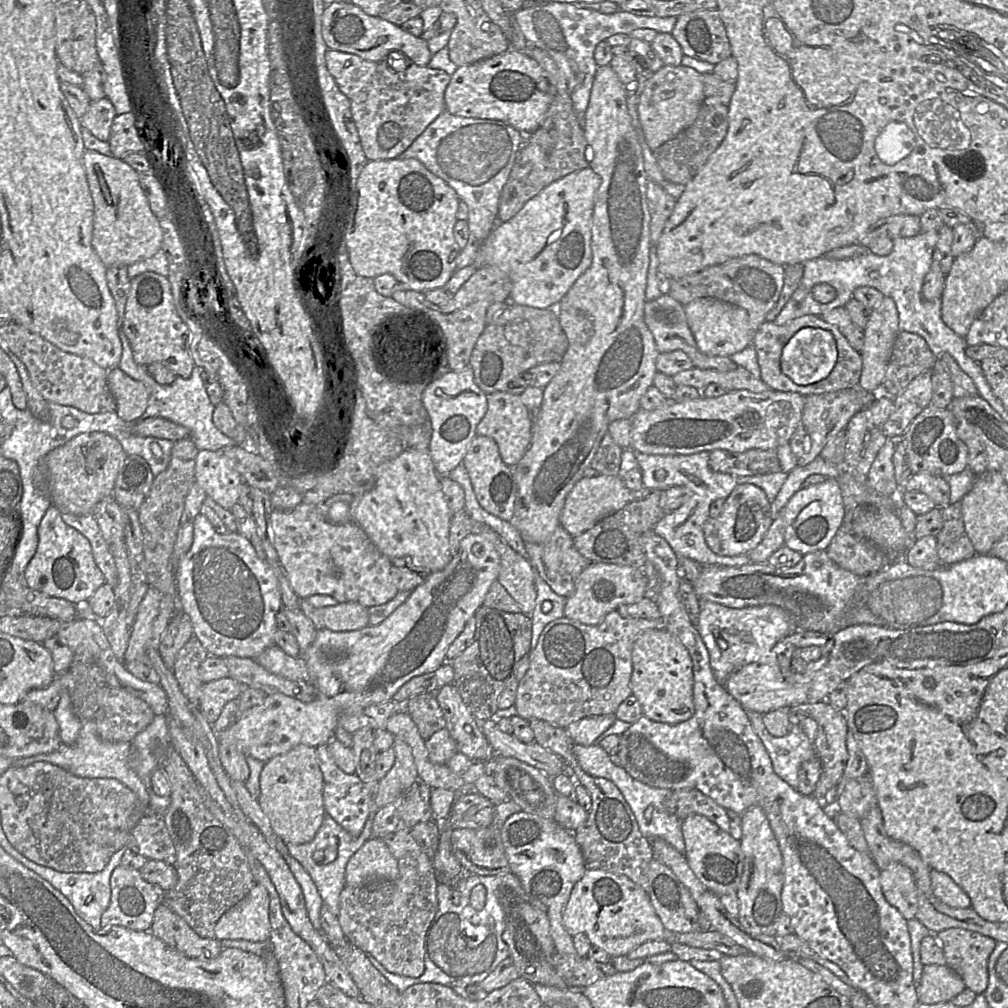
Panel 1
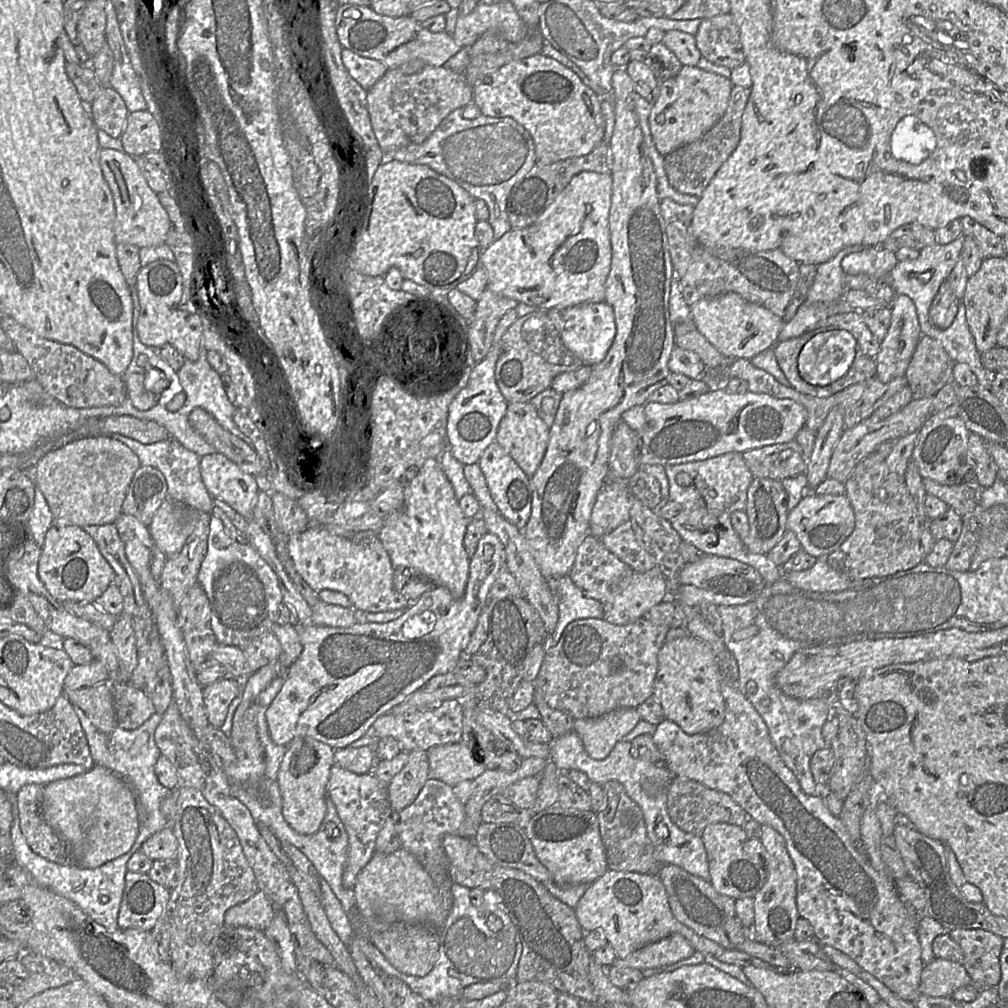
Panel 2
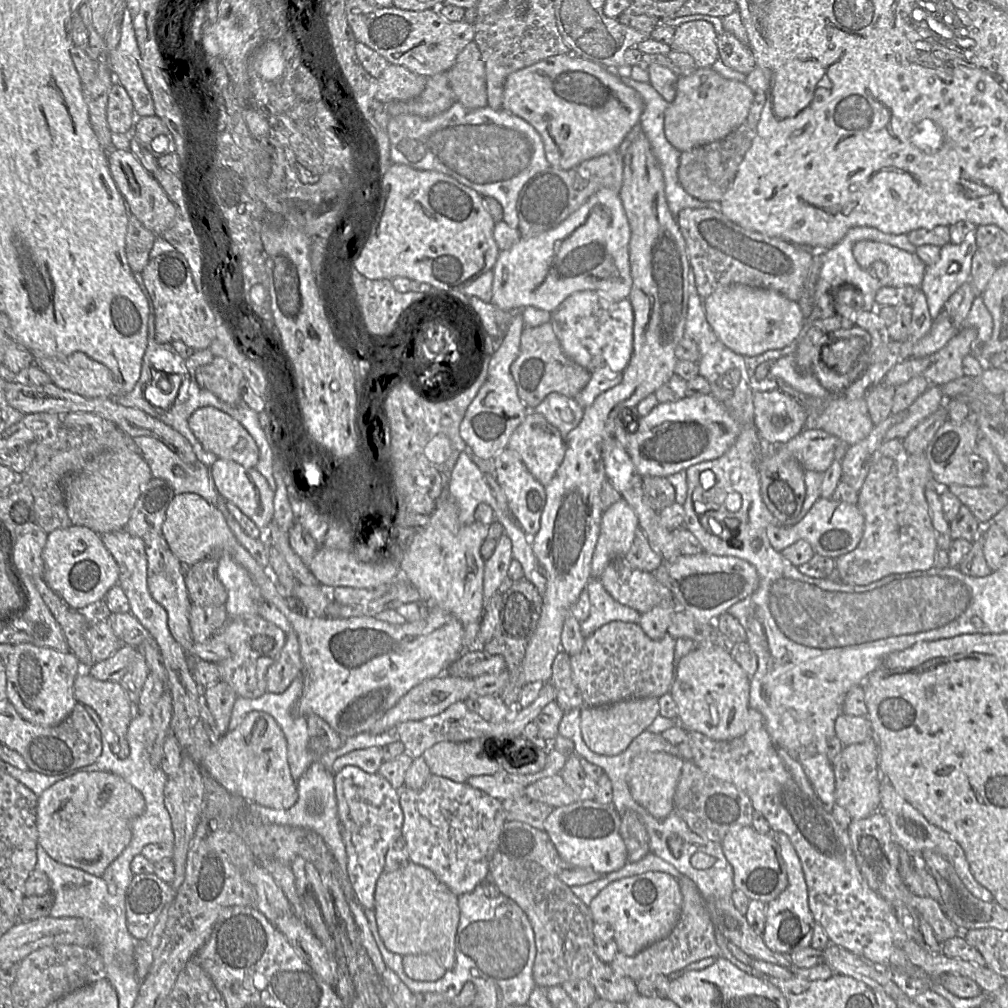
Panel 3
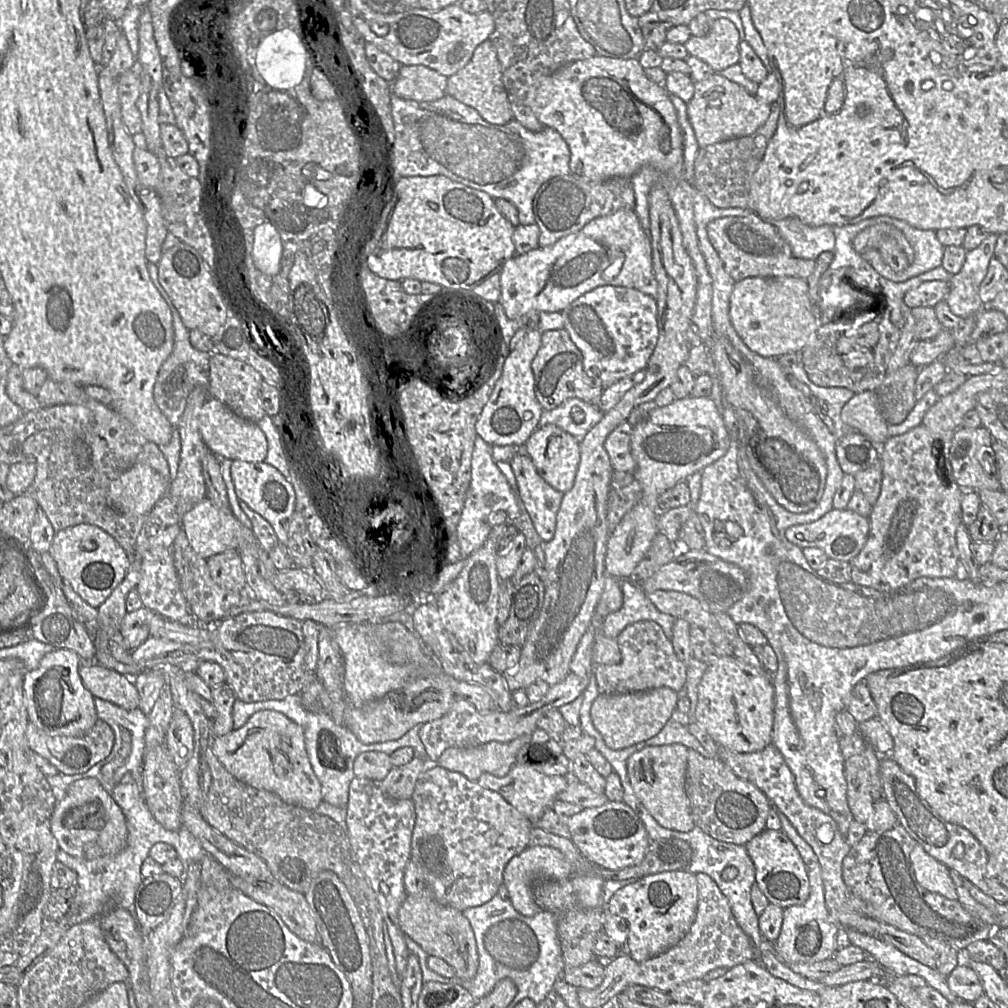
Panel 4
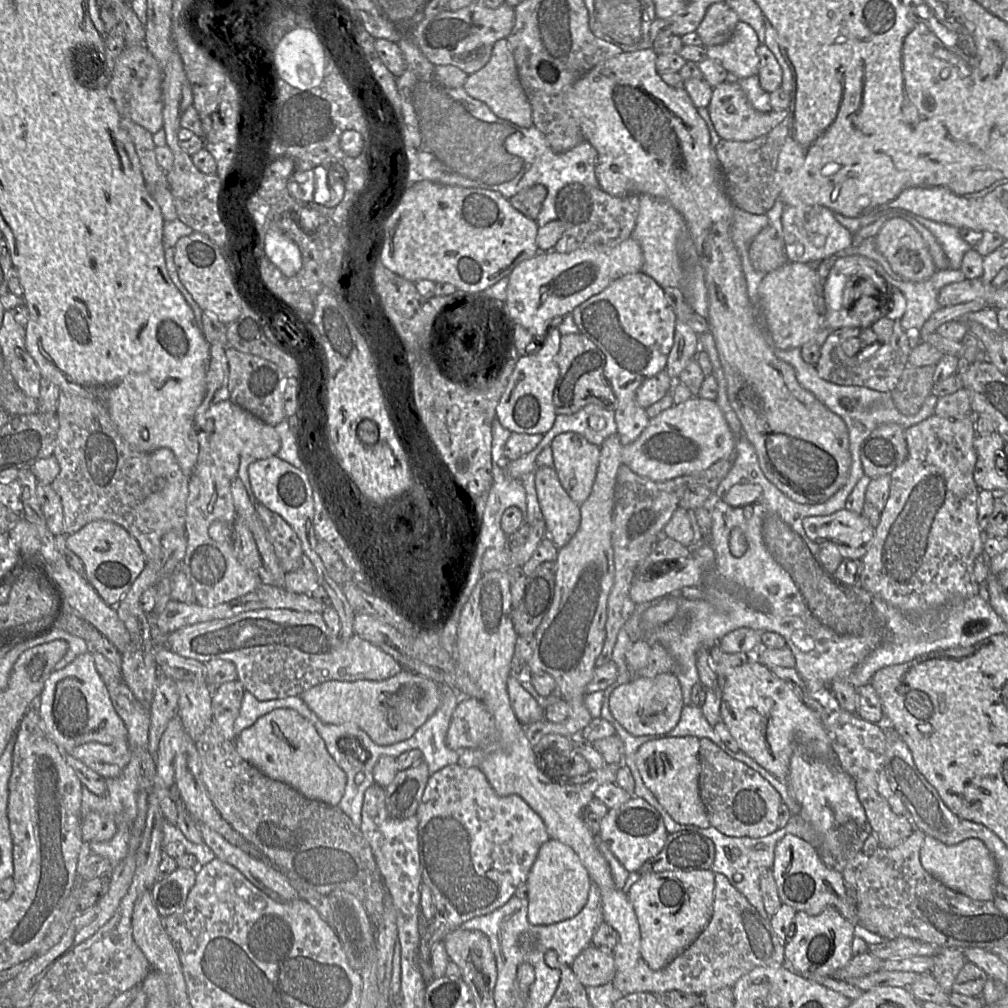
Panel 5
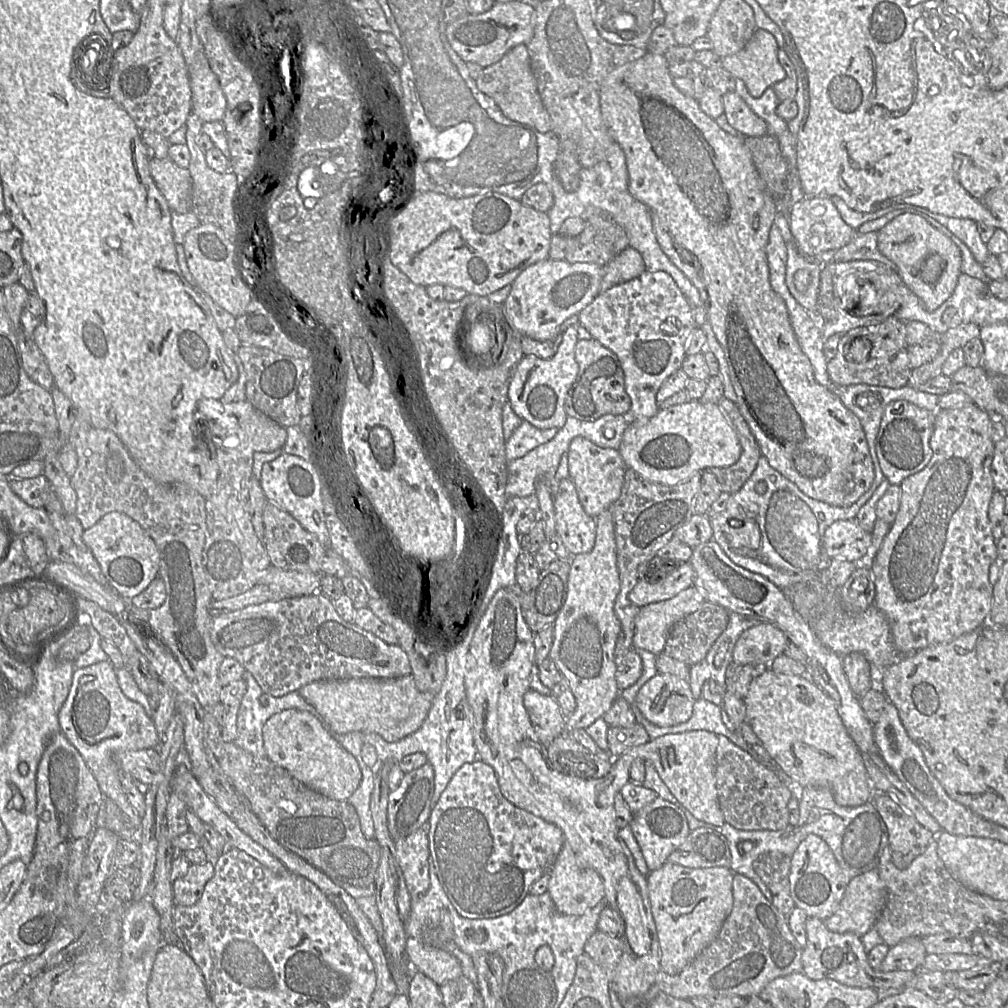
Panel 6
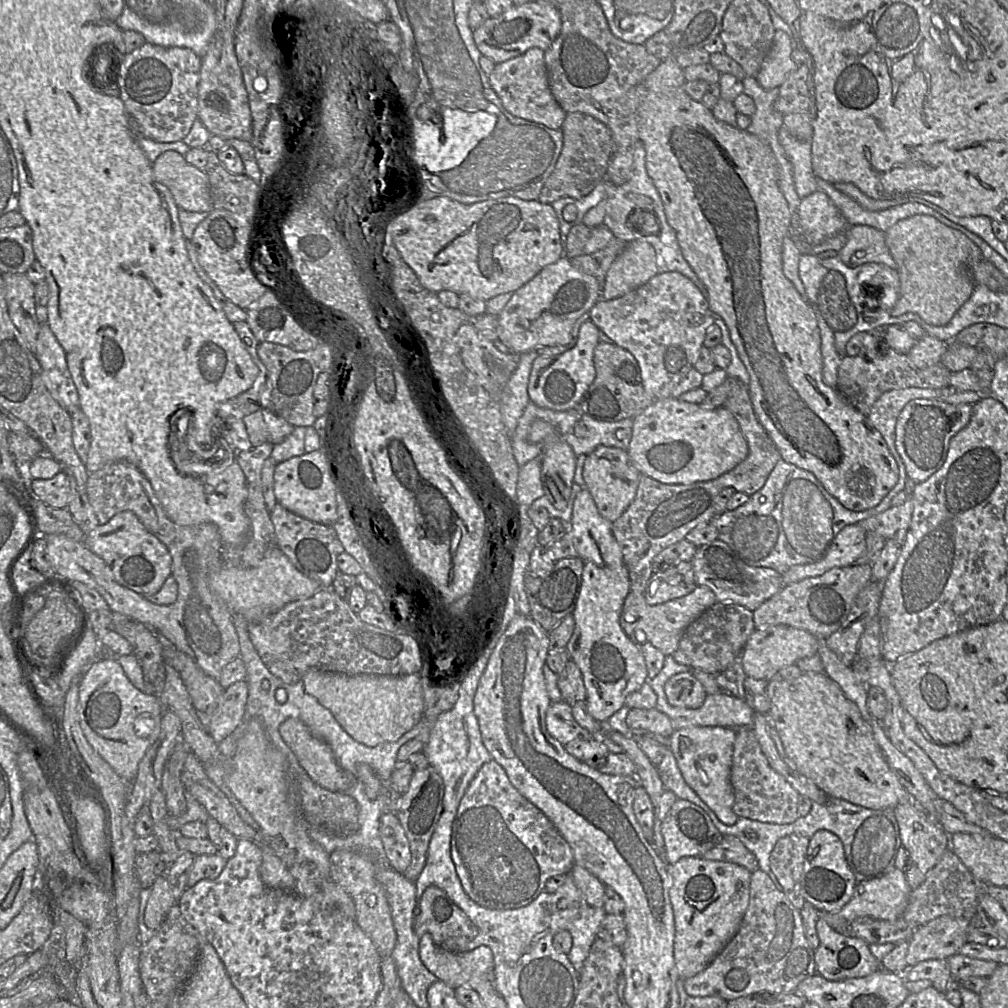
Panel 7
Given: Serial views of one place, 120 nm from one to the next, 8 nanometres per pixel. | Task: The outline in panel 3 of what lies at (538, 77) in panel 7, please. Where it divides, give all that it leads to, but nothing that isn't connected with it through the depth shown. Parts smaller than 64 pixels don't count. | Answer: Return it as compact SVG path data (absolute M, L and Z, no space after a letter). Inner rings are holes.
M474 41L463 49L446 73L456 101L467 108L487 106L485 65Z

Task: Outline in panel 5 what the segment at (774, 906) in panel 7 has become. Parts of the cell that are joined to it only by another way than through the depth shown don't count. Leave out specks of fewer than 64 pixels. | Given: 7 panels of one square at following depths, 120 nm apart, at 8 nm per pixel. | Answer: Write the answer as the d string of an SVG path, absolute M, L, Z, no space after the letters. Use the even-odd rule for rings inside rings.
M715 873L713 913L700 935L670 963L659 970L651 969L643 960L623 971L617 970L611 983L625 995L638 992L680 991L704 994L710 990L733 987L745 974L756 967L783 967L785 965L785 943L770 924L770 916L761 913L740 893L723 874Z

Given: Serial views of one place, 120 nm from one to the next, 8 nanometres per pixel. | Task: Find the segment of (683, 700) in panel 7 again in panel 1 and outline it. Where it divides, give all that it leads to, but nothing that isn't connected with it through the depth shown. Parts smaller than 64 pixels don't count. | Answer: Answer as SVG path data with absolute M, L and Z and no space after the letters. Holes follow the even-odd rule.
M615 714L591 716L569 724L566 730L575 744L592 746L616 721Z

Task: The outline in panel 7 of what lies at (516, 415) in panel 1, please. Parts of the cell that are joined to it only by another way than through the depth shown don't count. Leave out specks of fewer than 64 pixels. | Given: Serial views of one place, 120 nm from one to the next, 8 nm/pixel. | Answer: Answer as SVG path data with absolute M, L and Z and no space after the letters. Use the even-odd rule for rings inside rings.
M598 446L583 462L584 487L591 494L598 512L609 522L615 522L635 498L641 474L631 464L625 450Z

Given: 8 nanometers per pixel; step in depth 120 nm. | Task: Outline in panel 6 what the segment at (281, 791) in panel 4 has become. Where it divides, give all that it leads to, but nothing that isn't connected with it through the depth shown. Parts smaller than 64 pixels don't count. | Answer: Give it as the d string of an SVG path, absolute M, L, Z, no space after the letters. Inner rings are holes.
M287 709L272 715L262 729L266 757L310 789L334 800L347 800L361 780L358 760L337 741L337 734L307 711Z

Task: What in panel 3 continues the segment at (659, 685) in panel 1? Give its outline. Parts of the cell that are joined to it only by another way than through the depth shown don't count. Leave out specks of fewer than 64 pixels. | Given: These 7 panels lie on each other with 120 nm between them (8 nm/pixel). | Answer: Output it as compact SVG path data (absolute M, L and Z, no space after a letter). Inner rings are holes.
M716 644L698 645L676 662L669 694L678 708L677 721L688 731L695 731L713 740L732 740L748 728L750 676Z

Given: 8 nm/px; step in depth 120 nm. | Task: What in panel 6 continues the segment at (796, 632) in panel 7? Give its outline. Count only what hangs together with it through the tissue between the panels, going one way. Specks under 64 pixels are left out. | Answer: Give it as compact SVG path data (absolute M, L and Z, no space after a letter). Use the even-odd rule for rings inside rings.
M761 622L745 630L733 649L733 660L739 664L767 666L784 654L790 640L769 622Z

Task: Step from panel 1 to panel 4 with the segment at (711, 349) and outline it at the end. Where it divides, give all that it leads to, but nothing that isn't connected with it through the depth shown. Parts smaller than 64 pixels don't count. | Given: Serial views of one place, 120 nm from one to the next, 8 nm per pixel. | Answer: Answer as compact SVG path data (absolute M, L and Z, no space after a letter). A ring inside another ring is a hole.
M753 277L736 282L730 294L729 319L747 348L765 358L799 351L821 325L812 313L808 281L798 277Z

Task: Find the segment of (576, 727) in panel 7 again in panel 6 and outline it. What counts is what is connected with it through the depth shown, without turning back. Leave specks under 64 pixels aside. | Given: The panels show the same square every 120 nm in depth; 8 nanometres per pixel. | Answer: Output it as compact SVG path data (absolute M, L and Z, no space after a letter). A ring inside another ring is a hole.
M530 689L525 693L523 703L532 726L543 743L549 743L565 733L567 718L554 697Z

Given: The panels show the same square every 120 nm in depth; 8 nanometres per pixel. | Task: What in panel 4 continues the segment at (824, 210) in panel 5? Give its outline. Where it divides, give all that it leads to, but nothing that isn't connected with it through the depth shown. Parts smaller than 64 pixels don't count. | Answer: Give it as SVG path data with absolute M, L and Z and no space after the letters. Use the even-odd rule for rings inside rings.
M796 217L773 222L796 258L816 260L823 252L833 252L834 230L829 225L810 226Z

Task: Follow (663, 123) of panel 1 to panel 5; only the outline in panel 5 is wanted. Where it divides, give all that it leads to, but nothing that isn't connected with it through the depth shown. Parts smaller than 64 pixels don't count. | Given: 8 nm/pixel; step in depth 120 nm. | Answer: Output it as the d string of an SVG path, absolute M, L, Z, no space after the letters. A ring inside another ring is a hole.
M727 80L713 88L712 97L706 109L717 135L723 140L730 141L751 141L765 135L776 127L787 114L787 111L782 110L771 110L766 113L755 110L739 84Z

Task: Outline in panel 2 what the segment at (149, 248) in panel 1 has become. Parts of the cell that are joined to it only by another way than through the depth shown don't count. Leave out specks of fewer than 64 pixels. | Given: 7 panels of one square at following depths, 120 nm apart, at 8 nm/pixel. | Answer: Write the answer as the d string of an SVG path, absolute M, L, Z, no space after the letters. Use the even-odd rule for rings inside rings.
M114 149L99 151L99 164L114 201L114 240L116 245L128 243L137 247L152 247L164 243L170 228L167 211L161 205L158 195L149 187L131 155Z

